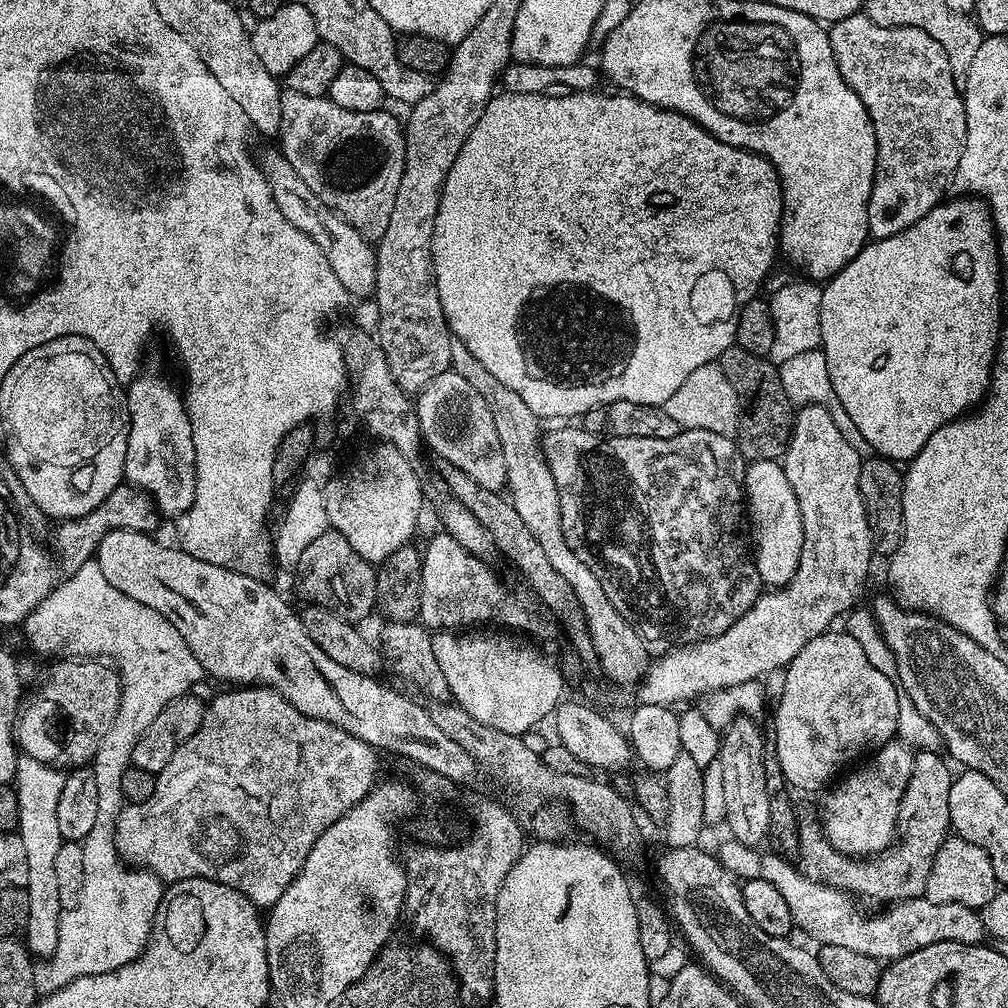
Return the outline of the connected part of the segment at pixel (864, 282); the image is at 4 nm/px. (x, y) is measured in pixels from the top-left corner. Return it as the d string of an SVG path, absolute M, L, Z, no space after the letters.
M980 198L945 199L931 208L914 226L894 234L890 238L872 240L865 244L858 255L844 267L838 275L823 285L821 294L821 338L819 347L825 354L830 385L842 402L843 409L858 426L858 434L870 442L873 453L885 456L893 462L913 460L926 446L926 438L934 434L951 420L971 413L983 401L992 378L992 365L996 362L996 349L1000 347L1000 250L996 247L996 227L992 224L992 214L987 204Z

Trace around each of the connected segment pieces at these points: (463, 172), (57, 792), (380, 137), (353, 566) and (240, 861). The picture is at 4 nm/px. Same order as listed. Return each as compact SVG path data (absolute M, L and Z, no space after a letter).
M504 90L493 95L486 110L482 110L482 118L478 118L474 130L470 130L466 142L462 142L462 150L458 150L458 158L454 158L454 166L450 166L450 174L446 174L446 182L442 186L442 194L438 202L438 214L434 218L432 269L436 275L438 298L442 302L442 310L448 323L449 332L455 339L463 342L466 350L470 350L470 354L474 354L474 358L478 358L478 362L482 362L482 366L486 366L486 370L490 370L490 374L494 374L494 378L498 378L498 382L510 386L510 390L514 390L514 394L518 394L518 398L522 398L522 402L526 402L526 406L530 406L530 410L534 410L536 416L541 418L549 416L552 420L558 419L559 416L580 418L594 406L602 406L606 402L618 402L619 400L629 400L639 404L664 405L670 398L670 394L674 394L674 390L678 390L678 386L682 386L682 382L686 382L686 378L690 378L690 374L694 370L698 370L698 366L706 366L719 361L720 355L735 345L738 314L742 314L742 306L746 306L746 302L757 299L756 287L767 278L776 256L778 260L780 218L784 214L784 188L780 184L780 175L776 172L775 166L766 157L758 155L757 152L747 152L744 148L735 148L714 138L702 125L696 124L690 118L677 112L656 108L645 100L639 100L636 96L627 94L607 96L606 93L600 91L569 91L564 94L568 96L552 96L556 94L548 92L518 94Z
M23 754L16 757L14 787L18 798L18 835L26 850L26 891L30 898L30 922L23 939L28 951L36 958L50 958L58 946L58 926L62 909L58 898L58 873L54 870L54 861L58 858L62 843L58 830L58 798L62 798L65 777L59 767L43 764Z
M285 91L280 101L282 118L278 137L279 151L289 160L302 181L322 198L322 202L332 207L369 242L380 241L382 234L386 234L386 226L390 226L390 214L394 210L394 198L398 194L406 162L406 132L401 121L399 124L385 110L342 110L342 106L338 106L327 96L310 98L306 94Z
M327 530L310 543L299 559L294 575L300 579L300 592L305 601L326 606L347 620L361 622L371 614L372 608L374 612L377 607L376 568L337 532Z
M240 686L228 691L232 692L224 692L221 696L214 697L212 704L210 700L204 714L204 725L182 746L178 746L178 750L174 751L174 758L166 762L166 766L156 776L154 794L141 804L128 804L116 817L116 849L125 864L145 868L147 872L153 872L161 882L175 886L180 880L195 876L222 882L246 894L246 898L250 898L250 902L254 902L257 908L267 910L274 902L278 902L278 898L282 898L282 894L286 894L286 886L290 886L302 870L314 842L318 842L318 838L322 838L327 828L334 826L334 822L338 822L338 818L342 818L346 810L362 802L362 798L366 798L372 791L378 780L376 777L378 752L366 742L362 742L362 738L356 738L354 734L330 722L315 720L302 714L274 688Z

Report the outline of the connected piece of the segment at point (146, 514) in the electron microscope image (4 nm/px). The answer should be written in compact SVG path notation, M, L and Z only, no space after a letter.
M121 482L118 487L102 502L102 506L96 506L90 514L79 516L77 520L66 520L59 525L56 532L56 552L60 555L60 564L65 568L65 573L78 570L83 563L93 559L96 555L96 547L102 542L110 530L134 530L135 532L155 533L156 527L162 521L161 513L152 501L151 496L141 492L139 488L133 488L127 482Z

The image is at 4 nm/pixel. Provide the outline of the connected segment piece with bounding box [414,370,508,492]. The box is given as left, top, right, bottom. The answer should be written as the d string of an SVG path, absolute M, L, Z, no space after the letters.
M451 370L438 374L438 378L431 380L415 397L416 413L420 423L420 434L425 445L428 444L437 452L439 459L453 464L458 470L465 471L474 478L479 485L487 490L500 492L507 485L506 458L502 458L502 442L498 440L498 429L494 426L494 414L490 414L490 406L462 374Z

